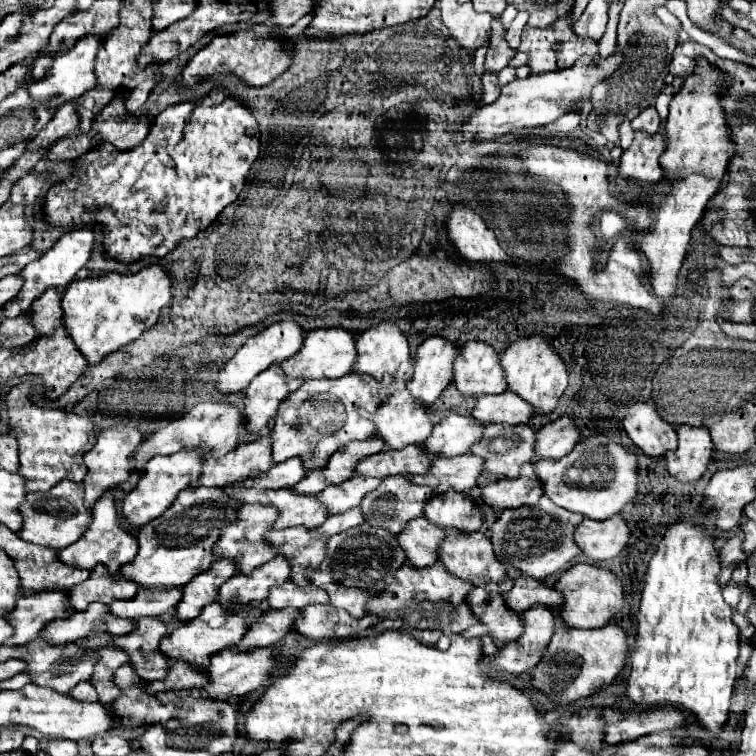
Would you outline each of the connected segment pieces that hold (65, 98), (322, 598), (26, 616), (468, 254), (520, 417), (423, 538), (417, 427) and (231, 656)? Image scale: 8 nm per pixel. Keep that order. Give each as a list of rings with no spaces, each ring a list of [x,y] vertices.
[[[85,36],[83,40],[79,40],[73,50],[55,56],[51,68],[47,70],[47,76],[43,80],[33,80],[31,84],[27,84],[27,92],[29,96],[39,102],[45,104],[47,108],[59,108],[65,102],[71,102],[75,98],[79,98],[83,92],[89,92],[91,88],[95,88],[95,74],[93,74],[93,66],[95,66],[95,54],[99,50],[99,38],[97,36]]]
[[[285,582],[281,586],[271,588],[267,600],[263,602],[267,608],[285,608],[285,606],[293,606],[293,608],[305,608],[309,604],[327,604],[327,592],[315,588],[315,586],[295,586],[293,582]]]
[[[55,590],[21,596],[11,610],[11,616],[7,616],[7,620],[11,620],[15,628],[11,644],[29,644],[51,620],[67,618],[69,614],[71,606],[65,592]]]
[[[455,204],[447,218],[447,230],[449,240],[467,262],[511,262],[477,210]]]
[[[503,392],[495,396],[479,396],[471,416],[479,424],[527,424],[533,416],[533,408],[515,396],[515,392]]]
[[[425,516],[411,520],[397,536],[399,546],[407,556],[407,564],[413,568],[427,568],[437,562],[435,552],[443,542],[443,530],[431,524]]]
[[[397,390],[375,412],[375,436],[391,450],[423,444],[435,426],[435,414],[415,400],[409,390]]]
[[[233,648],[223,650],[211,656],[211,664],[207,668],[199,668],[201,672],[207,674],[207,684],[201,686],[199,692],[203,698],[211,698],[211,700],[237,700],[257,690],[261,684],[265,684],[273,668],[277,668],[273,648],[255,648],[251,652],[235,652]]]

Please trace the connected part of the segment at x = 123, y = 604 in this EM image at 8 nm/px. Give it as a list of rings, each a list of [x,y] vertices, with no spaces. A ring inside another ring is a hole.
[[[139,588],[137,596],[131,600],[117,600],[109,606],[109,612],[119,618],[137,620],[141,616],[157,618],[165,612],[171,612],[181,598],[181,588],[171,590],[145,590]]]

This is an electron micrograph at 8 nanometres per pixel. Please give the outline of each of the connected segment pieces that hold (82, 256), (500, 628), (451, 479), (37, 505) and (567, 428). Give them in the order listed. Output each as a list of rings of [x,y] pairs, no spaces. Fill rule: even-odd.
[[[81,228],[81,230],[71,230],[71,232],[63,234],[61,240],[51,250],[47,250],[39,260],[33,260],[31,264],[27,264],[23,268],[23,272],[19,272],[19,276],[23,278],[21,292],[15,296],[15,300],[11,300],[9,304],[3,306],[3,316],[15,318],[19,314],[25,314],[27,308],[31,306],[31,300],[39,298],[47,288],[67,286],[77,276],[77,272],[89,262],[91,248],[93,248],[93,230]]]
[[[473,588],[467,594],[467,604],[471,606],[471,612],[479,618],[479,622],[489,628],[489,634],[495,642],[507,644],[523,634],[521,616],[507,610],[501,594],[491,594],[483,588]]]
[[[461,454],[453,458],[437,456],[425,476],[407,476],[411,484],[429,486],[435,494],[445,494],[447,490],[467,492],[477,484],[483,470],[483,460],[473,454]]]
[[[63,480],[55,488],[47,492],[33,492],[25,496],[23,502],[23,528],[19,530],[19,538],[25,542],[33,542],[45,548],[63,550],[83,534],[83,528],[91,522],[91,514],[83,506],[83,486]]]
[[[563,416],[545,426],[541,426],[535,434],[535,456],[533,464],[539,460],[557,460],[569,454],[579,442],[581,432],[573,426],[573,420]]]

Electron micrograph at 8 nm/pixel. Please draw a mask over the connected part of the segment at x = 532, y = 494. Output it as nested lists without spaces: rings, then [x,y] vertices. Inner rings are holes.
[[[527,464],[527,474],[519,478],[501,478],[487,484],[481,492],[481,502],[495,512],[505,512],[511,508],[521,508],[535,504],[543,494],[539,480],[535,480],[533,464]]]

